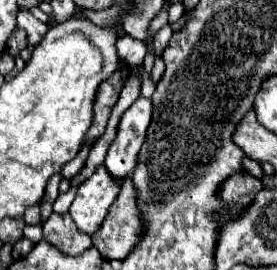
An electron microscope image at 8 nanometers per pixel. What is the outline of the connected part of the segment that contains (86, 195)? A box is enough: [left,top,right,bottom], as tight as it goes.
[70,166,122,234]

